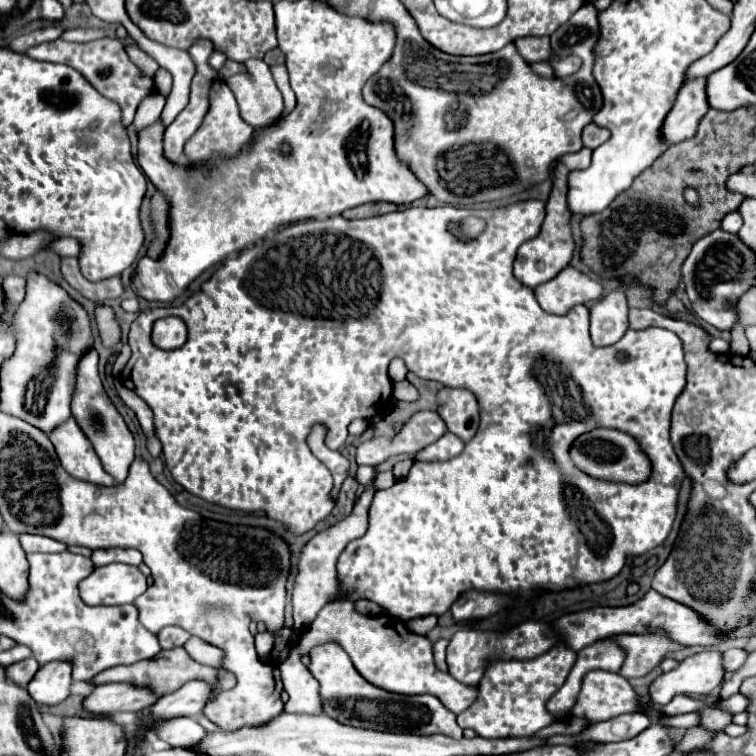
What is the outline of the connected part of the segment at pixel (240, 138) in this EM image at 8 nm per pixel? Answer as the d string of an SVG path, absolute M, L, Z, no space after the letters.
M215 81L209 93L209 111L197 129L197 133L185 143L185 157L187 161L201 161L205 157L211 157L213 153L237 153L245 143L251 139L251 127L241 119L239 107L235 101L235 95L229 91L225 81Z

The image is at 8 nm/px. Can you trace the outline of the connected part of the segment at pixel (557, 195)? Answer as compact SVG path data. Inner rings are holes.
M583 147L583 151L575 151L569 155L561 155L557 159L557 165L553 169L553 189L549 195L549 201L545 205L547 215L545 221L541 225L541 231L537 237L533 237L531 241L525 241L519 251L517 251L517 259L515 259L515 267L513 267L513 275L517 277L517 281L521 281L523 285L535 289L537 285L553 279L563 267L567 267L567 263L571 261L573 255L573 237L571 237L571 227L569 227L569 219L571 213L567 211L567 175L573 169L587 169L591 163L591 149Z

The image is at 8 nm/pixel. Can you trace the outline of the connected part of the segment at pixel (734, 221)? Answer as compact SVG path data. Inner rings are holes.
M735 211L727 217L723 217L723 223L721 223L721 229L727 231L727 233L737 233L741 229L741 215Z

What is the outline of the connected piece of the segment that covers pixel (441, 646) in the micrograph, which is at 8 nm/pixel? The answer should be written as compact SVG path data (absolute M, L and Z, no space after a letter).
M439 639L435 645L433 645L433 655L435 655L435 665L437 669L441 671L447 671L447 663L445 663L445 647L447 647L447 639Z

